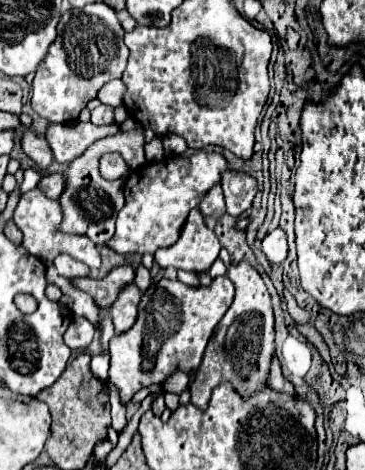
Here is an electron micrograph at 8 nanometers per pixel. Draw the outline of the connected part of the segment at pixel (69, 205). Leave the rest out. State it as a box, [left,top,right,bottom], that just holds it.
[59,131,147,245]

